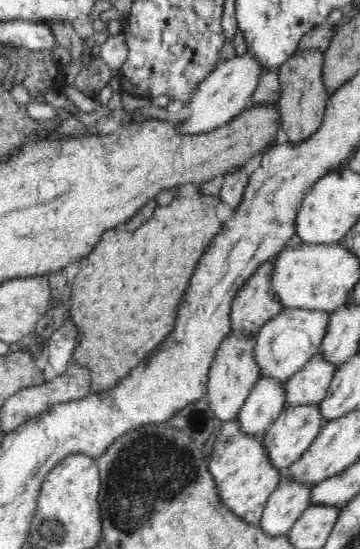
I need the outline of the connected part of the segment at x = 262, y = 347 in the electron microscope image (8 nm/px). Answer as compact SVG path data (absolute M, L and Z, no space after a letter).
M286 308L273 320L264 324L255 335L254 360L260 369L260 377L267 376L285 382L298 372L313 356L326 334L329 313L326 311Z

